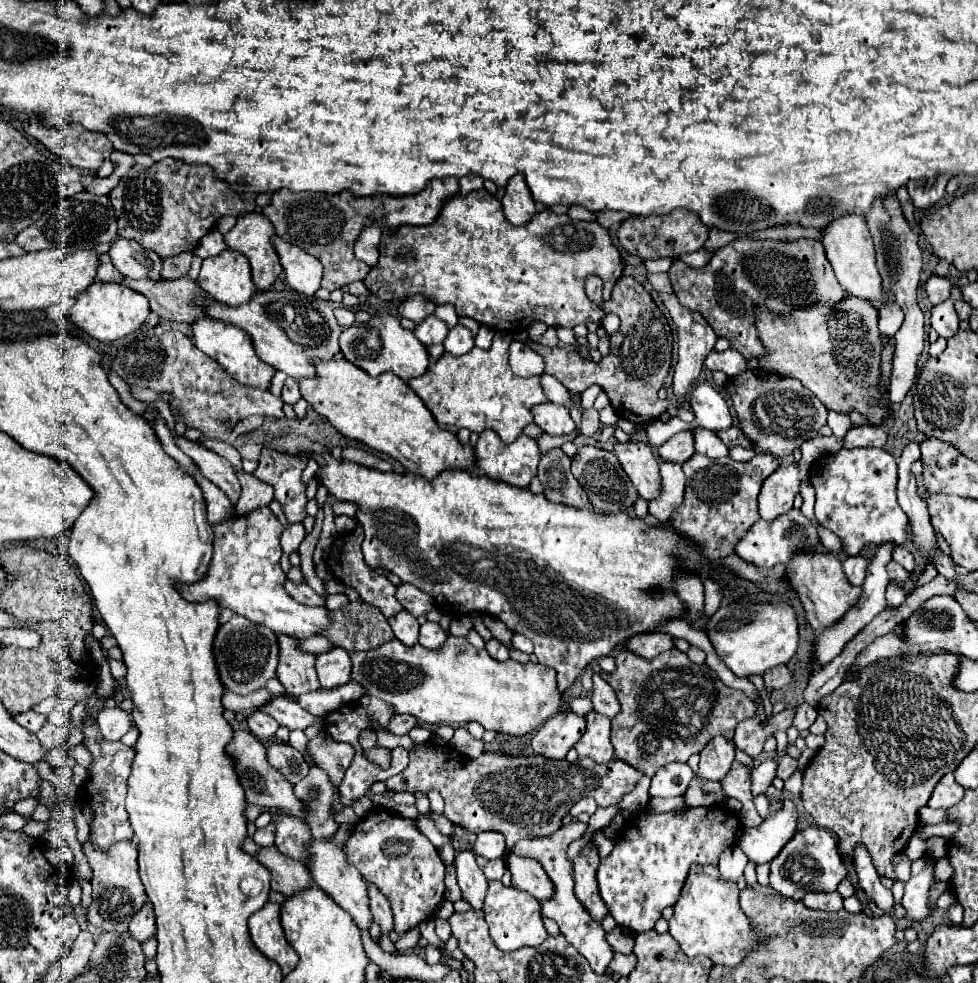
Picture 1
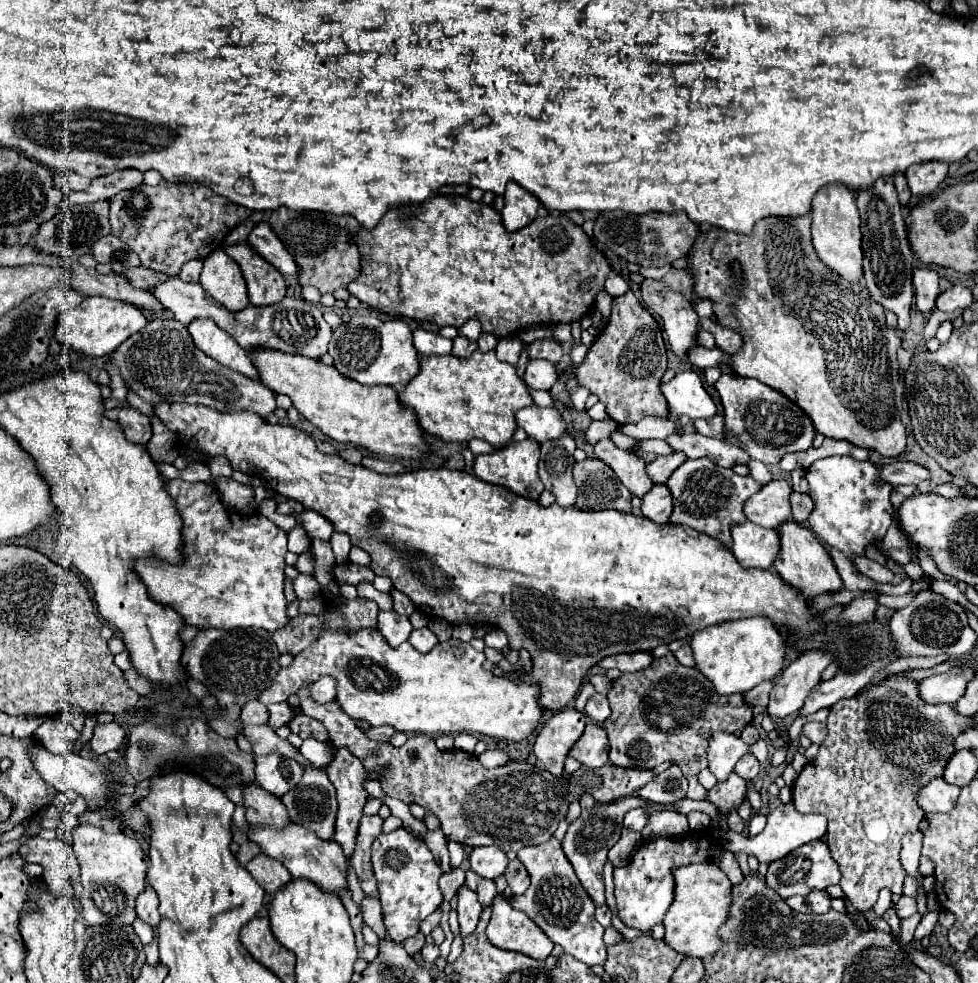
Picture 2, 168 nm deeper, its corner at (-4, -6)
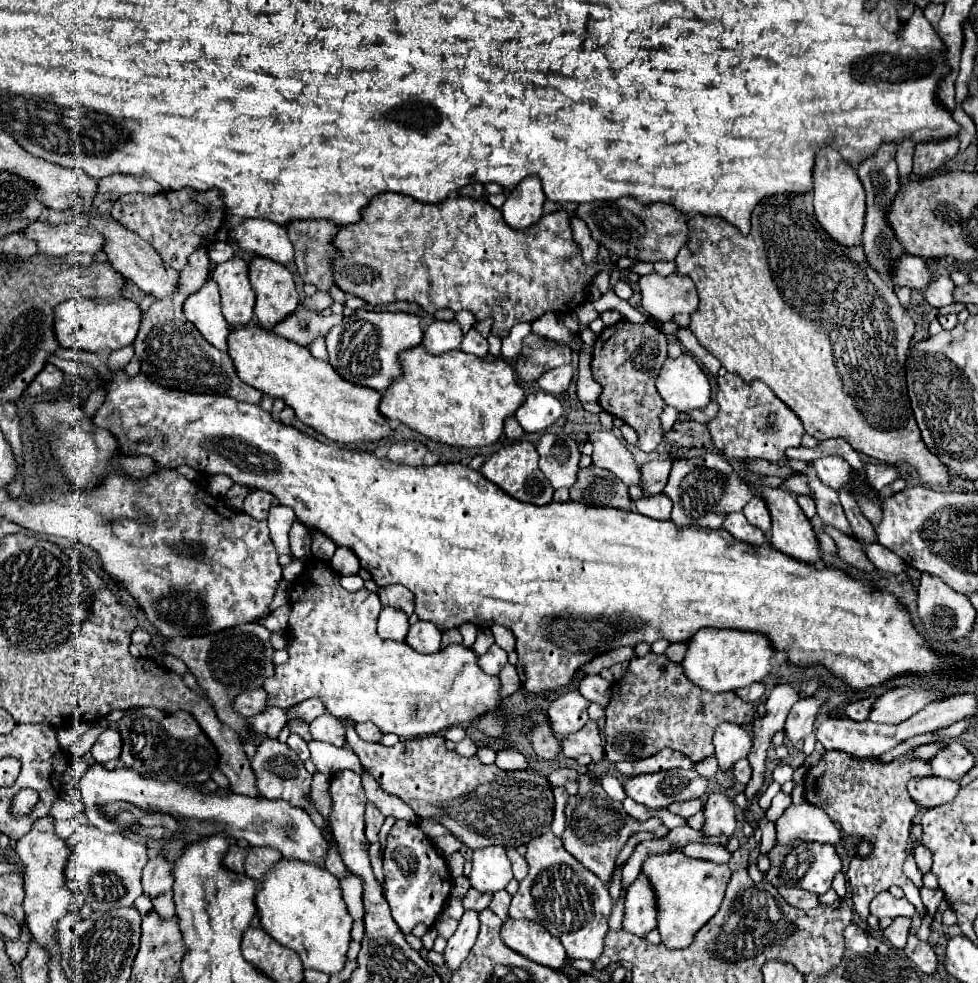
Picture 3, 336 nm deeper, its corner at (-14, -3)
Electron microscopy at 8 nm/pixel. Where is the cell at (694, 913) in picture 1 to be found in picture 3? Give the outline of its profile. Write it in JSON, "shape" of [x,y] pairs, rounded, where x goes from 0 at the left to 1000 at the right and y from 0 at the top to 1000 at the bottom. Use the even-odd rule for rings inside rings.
{"shape":[[[688,865],[664,871],[655,881],[655,889],[662,889],[666,903],[670,903],[674,924],[672,946],[676,950],[676,960],[682,964],[700,964],[709,958],[711,948],[735,926],[747,885],[743,879],[709,875],[694,865]]]}

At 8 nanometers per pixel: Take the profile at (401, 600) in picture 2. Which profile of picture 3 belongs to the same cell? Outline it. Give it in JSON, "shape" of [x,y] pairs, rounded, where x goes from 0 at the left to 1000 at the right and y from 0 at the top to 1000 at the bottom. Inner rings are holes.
{"shape":[[[400,594],[400,596],[392,596],[385,600],[388,608],[390,608],[390,614],[392,616],[400,616],[400,619],[408,619],[412,621],[416,627],[422,625],[422,619],[424,619],[424,606],[422,602],[418,602],[414,596],[410,594]]]}

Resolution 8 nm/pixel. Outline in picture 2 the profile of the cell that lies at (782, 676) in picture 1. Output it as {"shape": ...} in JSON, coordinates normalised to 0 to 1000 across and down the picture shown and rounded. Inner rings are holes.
{"shape":[[[782,693],[776,695],[774,699],[770,699],[768,703],[762,705],[762,713],[768,717],[776,717],[776,719],[784,719],[786,715],[786,703],[790,701],[790,693]]]}

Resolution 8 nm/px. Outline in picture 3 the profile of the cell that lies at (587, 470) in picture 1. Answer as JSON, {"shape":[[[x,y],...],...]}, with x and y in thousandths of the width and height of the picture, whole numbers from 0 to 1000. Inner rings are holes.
{"shape":[[[610,474],[590,480],[590,488],[582,496],[582,505],[586,511],[594,511],[598,515],[621,515],[635,519],[643,519],[645,515],[641,494],[635,488],[629,488],[625,480]]]}

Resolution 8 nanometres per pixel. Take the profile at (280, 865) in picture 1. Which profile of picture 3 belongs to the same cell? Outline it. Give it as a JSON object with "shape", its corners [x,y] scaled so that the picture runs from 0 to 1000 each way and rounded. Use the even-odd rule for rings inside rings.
{"shape":[[[257,863],[251,871],[251,891],[265,897],[269,889],[287,875],[287,867],[281,863]]]}

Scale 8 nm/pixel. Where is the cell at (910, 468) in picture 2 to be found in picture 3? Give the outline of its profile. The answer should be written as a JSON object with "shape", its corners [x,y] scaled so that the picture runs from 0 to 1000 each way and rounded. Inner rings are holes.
{"shape":[[[887,472],[884,476],[884,484],[887,484],[887,494],[895,501],[901,501],[903,494],[911,492],[915,486],[919,486],[917,478],[913,474],[907,472]]]}

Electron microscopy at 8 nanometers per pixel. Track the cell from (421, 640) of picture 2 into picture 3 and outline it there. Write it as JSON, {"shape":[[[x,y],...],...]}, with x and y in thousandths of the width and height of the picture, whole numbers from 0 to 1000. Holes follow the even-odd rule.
{"shape":[[[441,633],[420,635],[414,653],[424,659],[424,663],[447,663],[451,657],[451,645]]]}

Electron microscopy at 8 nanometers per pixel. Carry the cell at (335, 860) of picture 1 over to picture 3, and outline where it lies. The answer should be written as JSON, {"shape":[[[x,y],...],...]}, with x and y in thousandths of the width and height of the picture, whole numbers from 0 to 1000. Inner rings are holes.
{"shape":[[[93,777],[87,789],[83,791],[83,806],[87,814],[87,828],[91,836],[105,844],[105,846],[122,846],[128,852],[142,857],[150,861],[152,865],[167,865],[171,863],[177,873],[183,873],[187,865],[203,857],[212,850],[228,848],[238,855],[253,855],[257,861],[275,861],[281,863],[289,869],[289,873],[300,873],[316,879],[326,879],[330,881],[332,869],[334,869],[334,857],[328,850],[328,844],[318,836],[316,828],[304,820],[293,818],[291,814],[273,814],[273,812],[255,812],[255,810],[244,810],[244,808],[206,808],[199,802],[193,802],[189,798],[179,798],[179,796],[163,796],[154,793],[148,789],[142,789],[142,785],[134,781],[118,781],[118,783],[107,783],[101,777]]]}

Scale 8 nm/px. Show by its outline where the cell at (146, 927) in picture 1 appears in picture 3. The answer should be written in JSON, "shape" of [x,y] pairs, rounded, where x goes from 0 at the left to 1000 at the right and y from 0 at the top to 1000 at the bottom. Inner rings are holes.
{"shape":[[[154,869],[148,883],[146,883],[146,905],[154,914],[161,909],[175,905],[177,901],[177,887],[175,879],[169,875],[167,869]]]}

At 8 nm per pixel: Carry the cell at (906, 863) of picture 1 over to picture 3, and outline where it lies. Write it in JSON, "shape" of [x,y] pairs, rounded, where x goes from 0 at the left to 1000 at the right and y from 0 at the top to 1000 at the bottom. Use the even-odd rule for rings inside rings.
{"shape":[[[944,901],[944,903],[942,903],[942,916],[944,916],[950,932],[954,934],[956,928],[958,928],[958,924],[960,924],[960,920],[964,918],[964,907],[962,907],[960,903],[958,903],[958,905],[950,905],[950,903]]]}

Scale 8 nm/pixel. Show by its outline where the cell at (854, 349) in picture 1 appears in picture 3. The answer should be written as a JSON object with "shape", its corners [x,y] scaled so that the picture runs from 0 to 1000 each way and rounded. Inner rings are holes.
{"shape":[[[823,195],[821,199],[792,197],[792,199],[786,199],[784,203],[778,203],[768,218],[768,234],[766,234],[764,240],[758,240],[758,236],[752,234],[752,230],[741,226],[739,222],[709,220],[709,222],[702,224],[702,230],[704,230],[702,248],[694,254],[694,258],[690,262],[690,269],[692,269],[694,279],[700,279],[711,287],[713,299],[715,299],[715,313],[707,319],[704,334],[713,342],[713,346],[725,358],[729,358],[729,362],[739,370],[739,374],[743,378],[754,380],[756,385],[760,385],[764,389],[778,387],[780,391],[784,391],[792,399],[792,403],[797,407],[801,407],[817,423],[817,427],[821,429],[823,439],[829,442],[831,446],[835,446],[835,448],[862,446],[878,462],[895,466],[903,472],[911,472],[911,474],[929,472],[929,474],[934,474],[938,478],[940,486],[944,488],[944,492],[948,492],[950,496],[968,494],[972,490],[970,478],[944,452],[942,439],[940,439],[936,423],[934,423],[934,417],[929,413],[929,403],[927,403],[927,393],[925,393],[925,364],[927,364],[927,356],[929,356],[929,350],[931,350],[931,344],[934,344],[936,330],[934,330],[931,321],[927,319],[927,315],[919,309],[919,305],[913,297],[913,289],[907,289],[907,285],[903,285],[903,281],[899,281],[899,277],[895,277],[887,269],[882,250],[862,252],[860,248],[854,248],[854,244],[850,244],[850,240],[846,240],[846,236],[842,236],[837,224],[833,224],[829,203],[831,203],[829,195]]]}

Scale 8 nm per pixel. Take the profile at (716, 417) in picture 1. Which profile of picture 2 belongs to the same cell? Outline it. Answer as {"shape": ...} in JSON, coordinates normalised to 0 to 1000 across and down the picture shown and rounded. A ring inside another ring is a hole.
{"shape":[[[713,377],[692,379],[682,392],[676,392],[676,398],[684,410],[686,422],[704,422],[707,426],[727,426],[733,422],[733,412],[731,412],[729,404],[723,400],[723,396],[719,394],[719,388],[713,381]]]}

